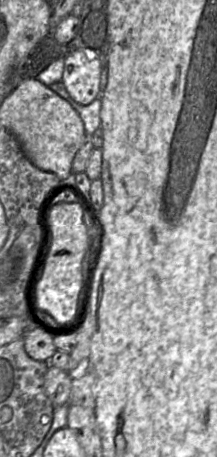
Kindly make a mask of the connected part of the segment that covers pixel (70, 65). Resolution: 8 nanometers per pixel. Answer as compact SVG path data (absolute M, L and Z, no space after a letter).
M90 48L78 49L64 59L61 82L74 101L88 105L99 96L101 72L99 54Z

